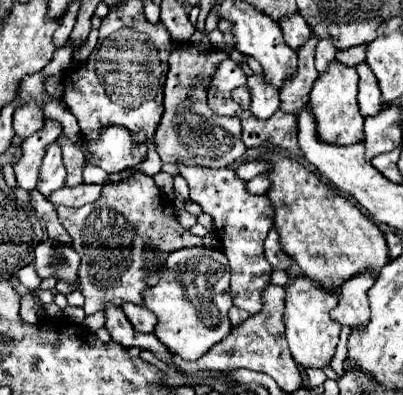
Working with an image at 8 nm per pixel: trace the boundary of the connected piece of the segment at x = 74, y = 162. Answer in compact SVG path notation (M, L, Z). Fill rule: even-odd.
M64 133L58 137L58 141L62 145L64 167L68 171L68 175L66 175L66 187L76 187L76 185L82 183L82 167L86 163L86 157L84 157L82 149L76 147L74 143L70 143Z

